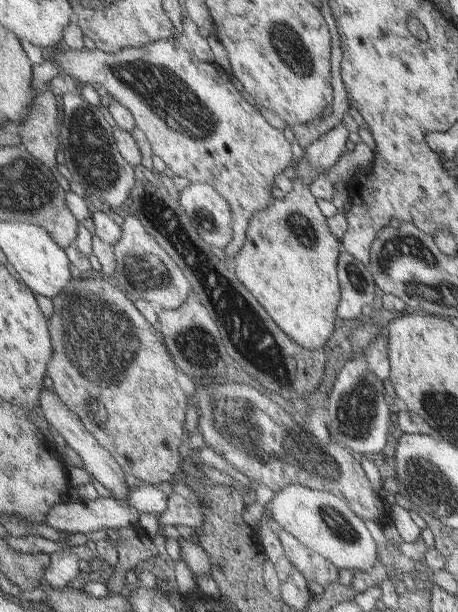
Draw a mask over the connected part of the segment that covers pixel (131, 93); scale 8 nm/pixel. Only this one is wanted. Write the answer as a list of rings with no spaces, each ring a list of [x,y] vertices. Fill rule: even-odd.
[[[180,38],[156,40],[141,48],[123,48],[115,54],[97,48],[70,49],[63,53],[57,51],[53,62],[62,80],[102,85],[113,99],[122,102],[133,113],[153,153],[164,161],[175,176],[189,179],[192,184],[214,186],[218,195],[226,200],[231,213],[233,236],[226,253],[236,253],[245,243],[245,231],[254,213],[264,210],[272,201],[274,177],[291,165],[292,157],[284,135],[280,130],[270,129],[262,115],[234,88],[224,70],[215,63],[195,57]]]

